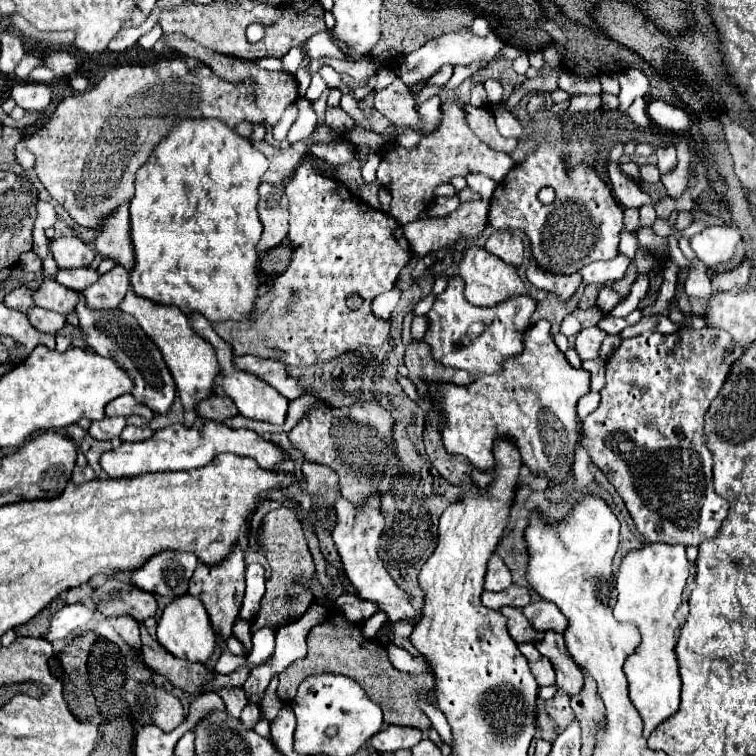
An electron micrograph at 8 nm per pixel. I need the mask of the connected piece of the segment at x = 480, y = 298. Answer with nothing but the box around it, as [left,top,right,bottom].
[458,246,528,306]

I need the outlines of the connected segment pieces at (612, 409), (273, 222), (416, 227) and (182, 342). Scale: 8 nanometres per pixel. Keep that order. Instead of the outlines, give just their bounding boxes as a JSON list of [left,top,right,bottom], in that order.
[[582,328,744,546],[256,184,288,252],[402,200,490,256],[118,286,220,412]]

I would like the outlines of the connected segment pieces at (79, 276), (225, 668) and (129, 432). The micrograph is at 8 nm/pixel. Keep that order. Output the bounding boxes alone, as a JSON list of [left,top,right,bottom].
[[54,268,98,292],[214,644,246,674],[120,426,154,442]]

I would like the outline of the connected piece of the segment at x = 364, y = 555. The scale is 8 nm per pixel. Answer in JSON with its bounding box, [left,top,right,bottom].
[332,494,422,622]

